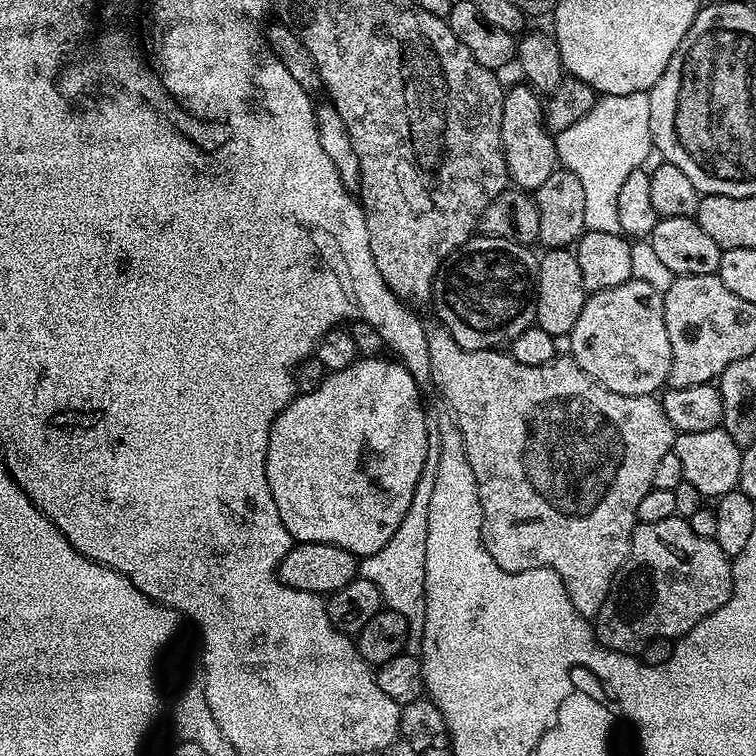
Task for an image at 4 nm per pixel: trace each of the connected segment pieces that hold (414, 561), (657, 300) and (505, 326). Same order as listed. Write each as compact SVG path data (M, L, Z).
M430 420L427 424L426 461L423 462L422 475L411 498L410 509L386 546L373 555L363 557L358 564L359 575L378 586L385 607L402 614L408 620L409 627L414 630L423 629L425 620L426 529L429 526L430 497L437 478L441 442L439 421Z
M633 278L622 282L622 286L591 293L582 306L582 314L578 314L578 322L574 322L574 330L570 332L570 346L570 355L576 365L606 390L627 396L651 396L659 393L668 384L672 361L661 289L656 289L648 280Z
M473 235L457 248L447 260L441 264L432 282L431 307L436 307L435 319L450 330L454 342L466 350L503 349L511 345L522 330L533 327L536 323L536 275L538 274L538 256L527 244L519 244L517 240L507 240L501 236Z

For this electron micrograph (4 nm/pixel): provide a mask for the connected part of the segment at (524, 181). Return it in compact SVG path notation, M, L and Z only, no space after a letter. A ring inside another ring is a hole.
M520 82L505 91L502 102L502 146L508 163L508 179L517 189L535 193L546 178L556 171L556 142L553 133L544 124L544 104L535 88Z

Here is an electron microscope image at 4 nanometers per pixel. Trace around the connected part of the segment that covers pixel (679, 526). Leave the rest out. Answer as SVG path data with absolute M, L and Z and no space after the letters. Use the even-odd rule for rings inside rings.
M675 515L666 518L666 522L637 523L635 530L632 531L632 545L628 551L626 562L620 568L619 574L616 575L616 579L612 588L608 591L608 597L602 606L602 610L594 617L597 638L607 648L612 648L615 652L636 654L643 650L652 640L679 638L686 635L694 626L698 626L698 622L702 622L702 618L706 618L714 610L718 610L718 606L722 606L730 598L730 594L732 593L732 566L733 561L718 547L715 539L707 540L698 534L694 534L694 530L690 530L687 519Z

